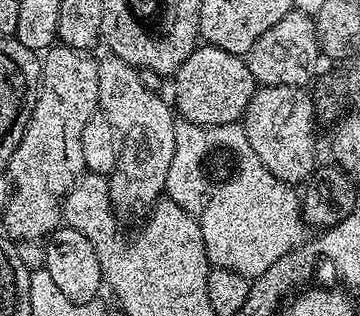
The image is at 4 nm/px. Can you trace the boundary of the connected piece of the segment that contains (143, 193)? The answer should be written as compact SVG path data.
M111 56L101 57L99 64L98 110L114 124L114 132L120 139L118 160L108 178L108 195L121 215L143 215L165 193L166 174L170 172L170 160L174 160L177 119L173 107L169 103L167 106L157 91L142 84L136 67Z

